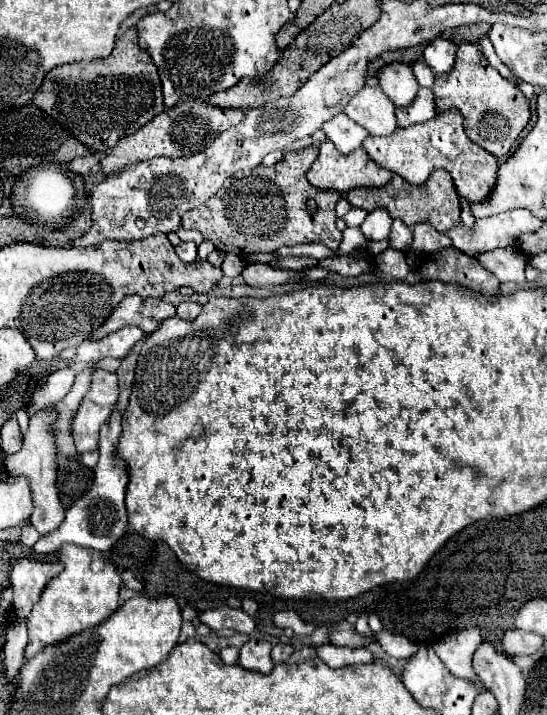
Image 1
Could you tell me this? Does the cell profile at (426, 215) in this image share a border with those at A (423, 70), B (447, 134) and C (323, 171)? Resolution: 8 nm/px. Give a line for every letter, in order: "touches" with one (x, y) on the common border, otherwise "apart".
A: apart
B: touches (429, 176)
C: touches (369, 186)

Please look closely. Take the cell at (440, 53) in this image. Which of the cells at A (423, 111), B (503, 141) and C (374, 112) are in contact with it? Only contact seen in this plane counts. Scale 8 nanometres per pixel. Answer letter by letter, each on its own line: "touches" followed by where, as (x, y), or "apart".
A: apart
B: touches (453, 66)
C: apart

